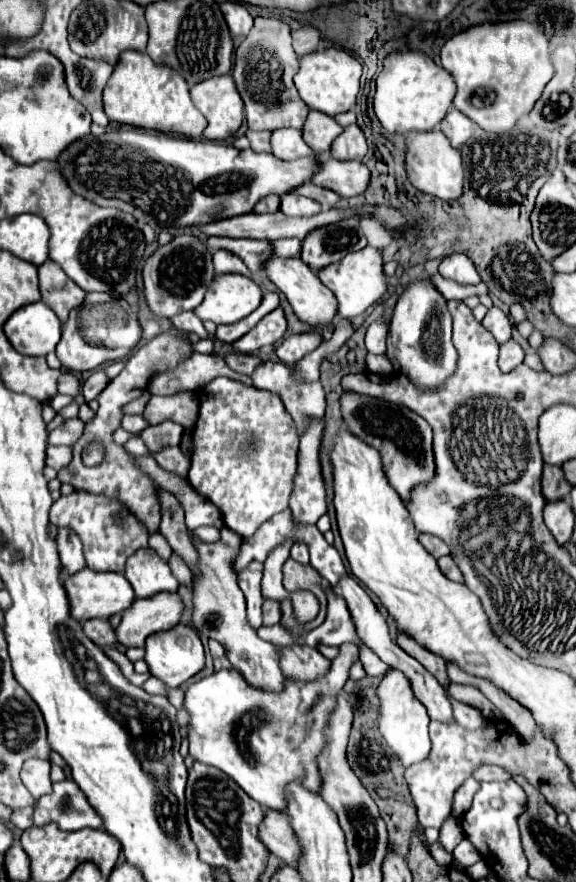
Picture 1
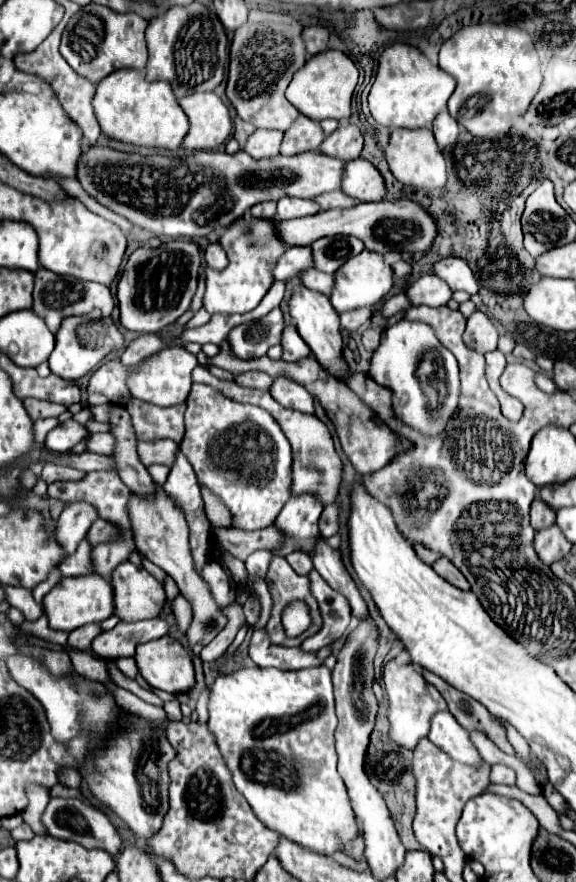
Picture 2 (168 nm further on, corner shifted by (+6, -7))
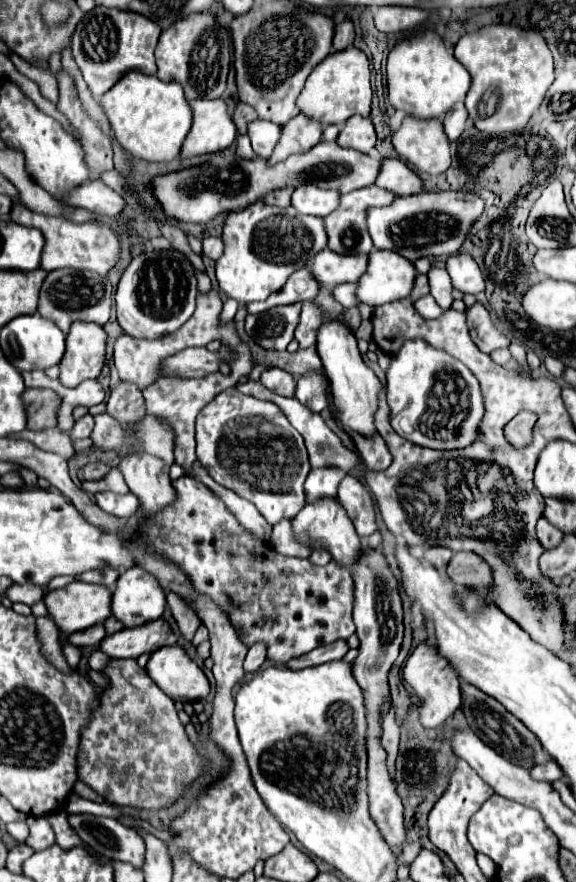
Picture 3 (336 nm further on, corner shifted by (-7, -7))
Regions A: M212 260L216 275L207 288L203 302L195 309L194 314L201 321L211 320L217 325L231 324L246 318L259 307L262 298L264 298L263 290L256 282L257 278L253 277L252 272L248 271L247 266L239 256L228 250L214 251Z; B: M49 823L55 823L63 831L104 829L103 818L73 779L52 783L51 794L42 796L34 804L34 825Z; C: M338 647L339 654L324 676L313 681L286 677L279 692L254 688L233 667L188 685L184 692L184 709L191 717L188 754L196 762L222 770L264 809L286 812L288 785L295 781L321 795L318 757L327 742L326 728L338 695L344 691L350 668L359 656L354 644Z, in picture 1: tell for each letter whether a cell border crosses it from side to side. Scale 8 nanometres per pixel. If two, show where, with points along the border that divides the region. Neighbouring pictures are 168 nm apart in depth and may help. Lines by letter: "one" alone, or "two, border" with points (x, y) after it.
A: two, border (216, 274), (237, 272), (252, 277)
B: one
C: one

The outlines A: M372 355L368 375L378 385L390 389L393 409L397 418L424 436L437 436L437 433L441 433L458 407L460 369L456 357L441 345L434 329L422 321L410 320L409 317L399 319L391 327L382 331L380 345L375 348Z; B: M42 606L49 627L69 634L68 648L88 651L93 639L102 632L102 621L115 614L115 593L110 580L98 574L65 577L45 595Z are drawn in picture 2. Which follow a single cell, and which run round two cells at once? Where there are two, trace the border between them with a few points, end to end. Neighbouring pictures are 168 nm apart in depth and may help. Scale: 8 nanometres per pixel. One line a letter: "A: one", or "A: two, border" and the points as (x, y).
A: one
B: two, border (99, 624), (97, 622), (84, 624), (68, 633)

